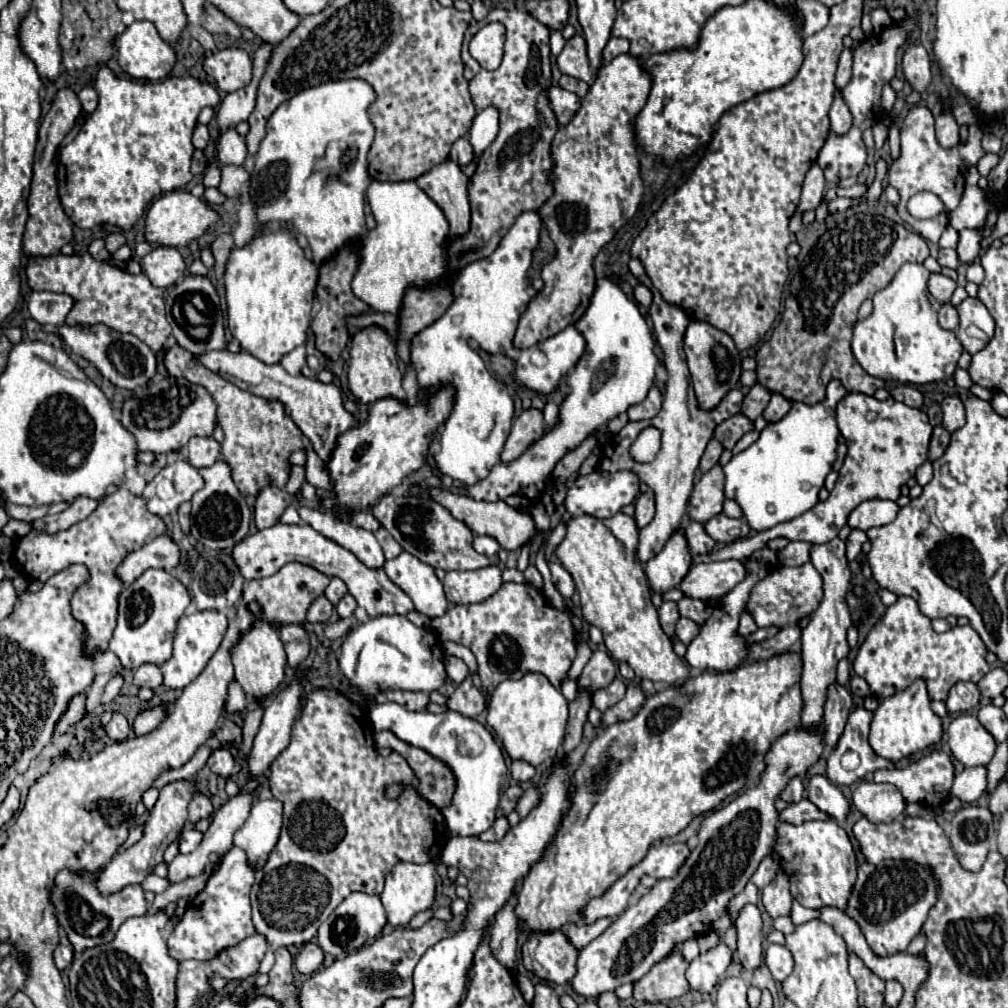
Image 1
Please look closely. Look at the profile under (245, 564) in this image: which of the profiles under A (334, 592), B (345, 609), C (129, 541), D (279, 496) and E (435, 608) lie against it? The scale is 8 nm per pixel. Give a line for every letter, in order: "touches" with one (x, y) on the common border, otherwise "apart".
A: touches (342, 581)
B: touches (353, 597)
C: apart
D: touches (268, 527)
E: touches (398, 587)

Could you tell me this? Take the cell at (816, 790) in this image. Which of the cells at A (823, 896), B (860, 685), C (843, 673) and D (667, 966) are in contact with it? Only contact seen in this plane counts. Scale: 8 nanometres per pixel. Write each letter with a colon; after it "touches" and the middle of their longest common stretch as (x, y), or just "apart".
A: touches (835, 821)
B: apart
C: apart
D: apart

